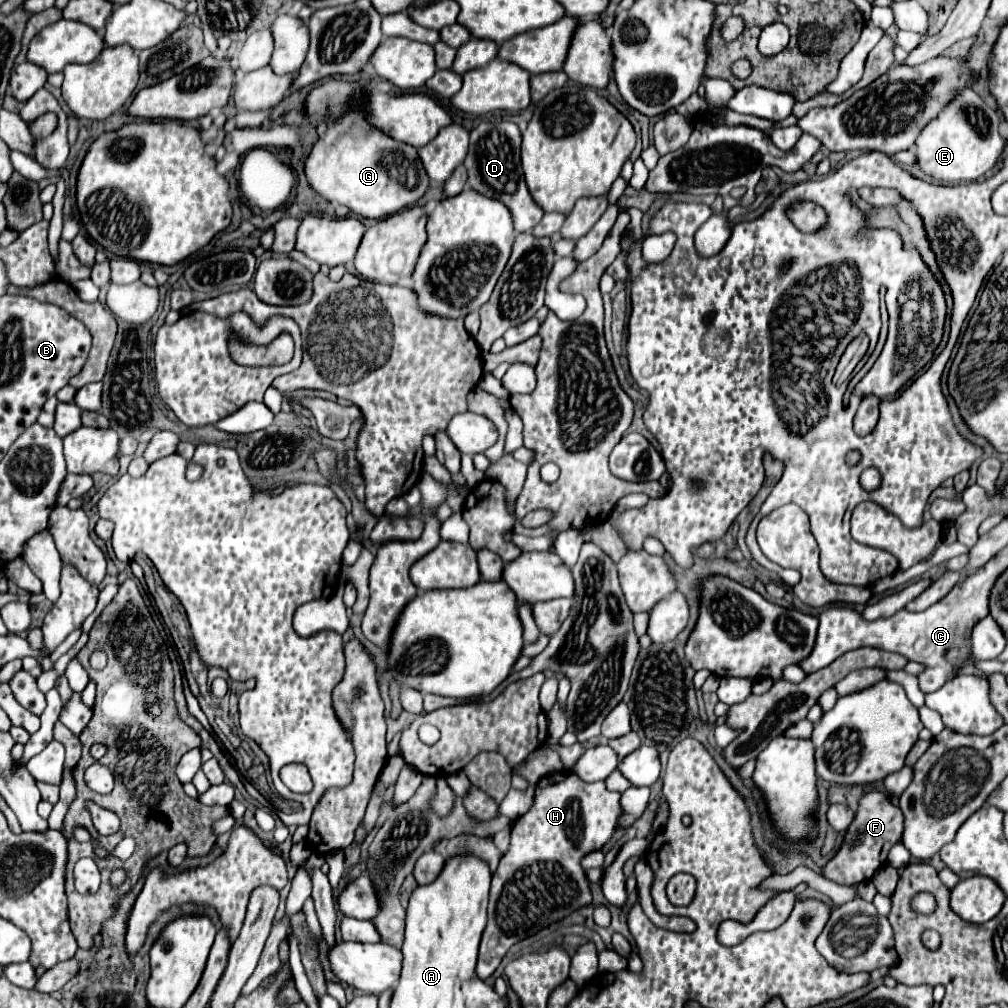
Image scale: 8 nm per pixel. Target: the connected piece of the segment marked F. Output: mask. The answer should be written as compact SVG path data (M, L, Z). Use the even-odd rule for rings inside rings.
M870 791L862 795L858 803L858 811L854 821L844 833L844 841L836 855L822 867L822 877L842 883L842 885L858 885L862 881L870 881L874 873L886 865L886 857L890 849L900 841L904 831L904 815L898 805L890 801L890 797L882 791Z

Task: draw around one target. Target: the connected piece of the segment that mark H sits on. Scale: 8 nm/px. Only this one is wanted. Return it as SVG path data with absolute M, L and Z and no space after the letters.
M570 771L552 773L538 781L534 805L514 821L510 849L492 877L488 925L476 965L480 979L488 979L498 969L514 943L592 903L580 859L612 837L620 813L620 793L608 791L604 781L584 783Z

